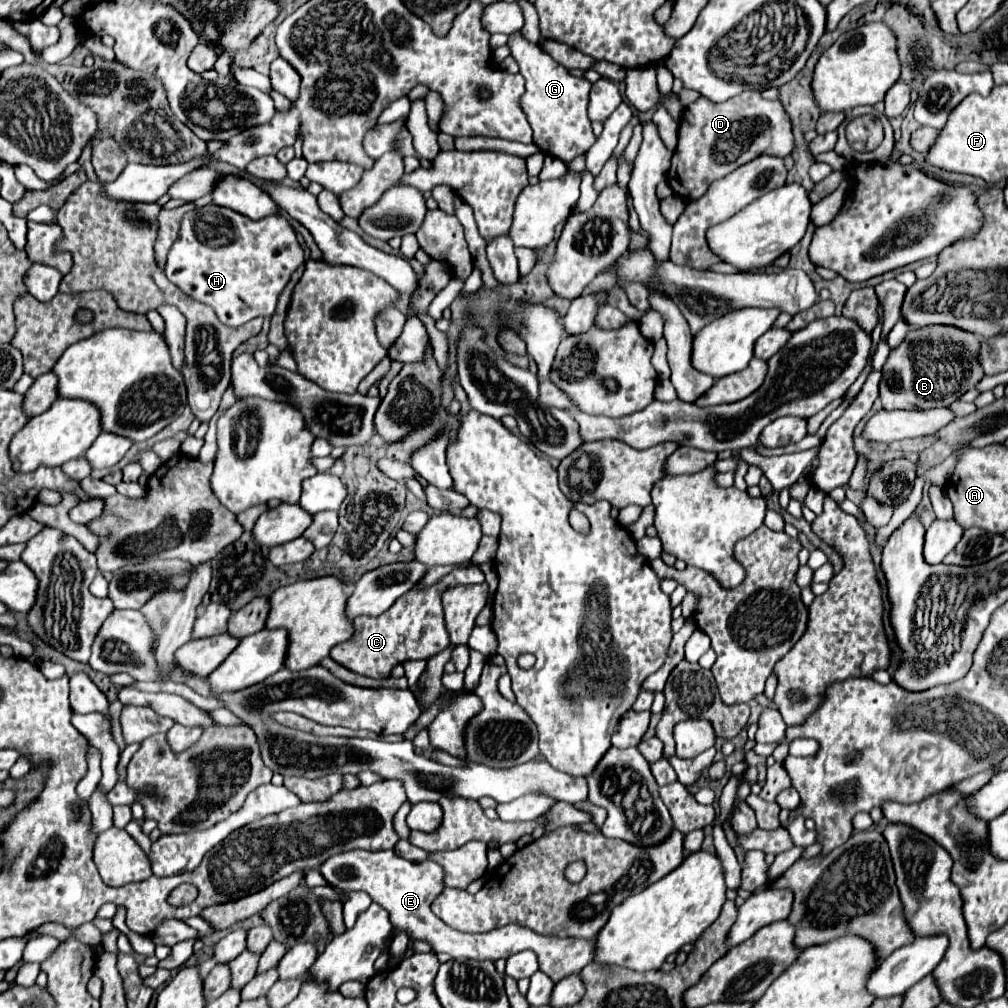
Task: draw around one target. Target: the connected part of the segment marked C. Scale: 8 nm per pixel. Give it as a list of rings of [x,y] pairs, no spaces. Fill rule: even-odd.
[[[471,566],[471,568],[453,570],[451,574],[443,576],[437,584],[429,588],[413,588],[407,594],[403,594],[403,598],[399,598],[381,616],[355,618],[353,620],[355,634],[351,642],[343,642],[335,646],[329,656],[341,666],[345,666],[347,670],[369,678],[389,678],[391,670],[397,664],[403,664],[407,660],[429,660],[451,644],[445,628],[445,618],[443,618],[441,594],[451,586],[481,584],[481,582],[485,582],[483,572],[477,566]]]

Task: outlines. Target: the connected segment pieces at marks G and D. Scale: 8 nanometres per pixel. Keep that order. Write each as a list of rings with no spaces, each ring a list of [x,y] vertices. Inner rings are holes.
[[[521,32],[509,36],[509,48],[519,62],[519,68],[523,72],[523,78],[527,80],[527,90],[521,96],[521,110],[525,112],[531,128],[533,128],[533,140],[535,144],[551,156],[557,156],[569,166],[569,162],[585,154],[589,146],[595,142],[595,134],[591,130],[591,122],[587,116],[587,98],[591,90],[591,82],[585,78],[575,78],[557,64],[549,54],[541,52],[539,44],[527,42]]]
[[[743,92],[721,104],[699,96],[683,110],[679,146],[671,160],[671,188],[675,194],[695,200],[707,192],[711,182],[731,174],[761,154],[789,156],[795,148],[791,118],[779,100],[765,100],[759,92]],[[673,178],[679,186],[673,186]]]

